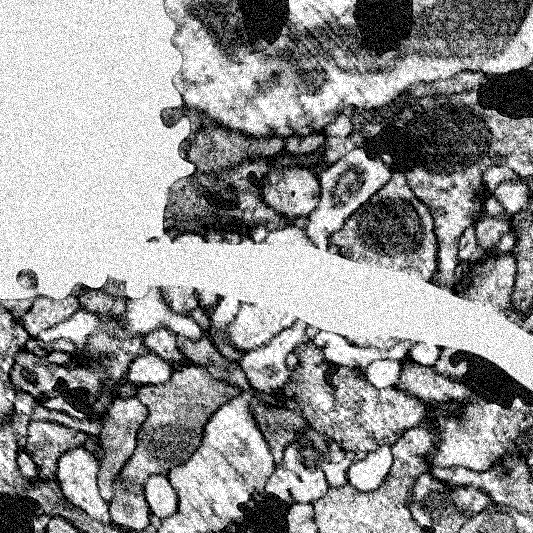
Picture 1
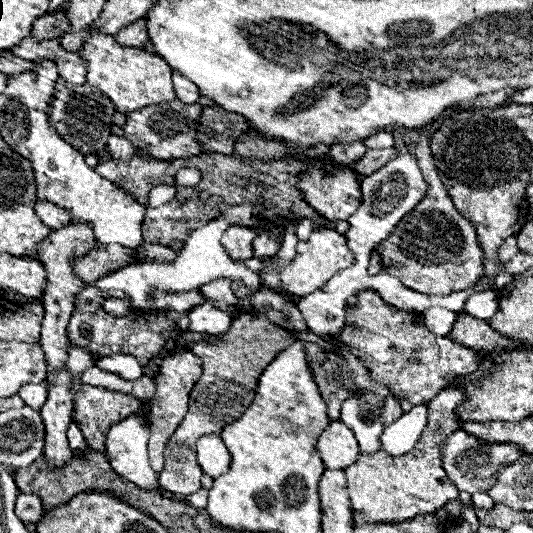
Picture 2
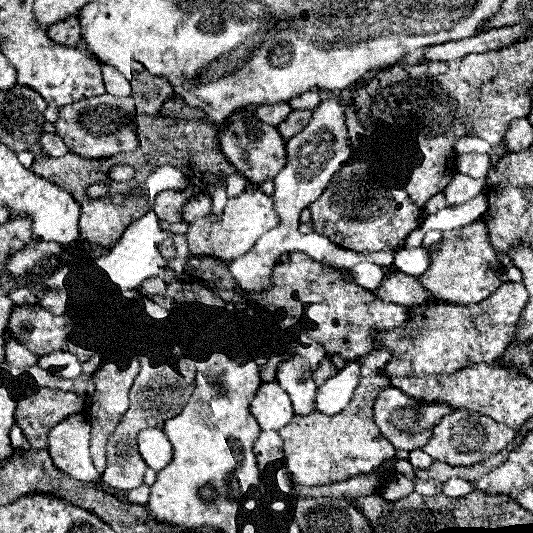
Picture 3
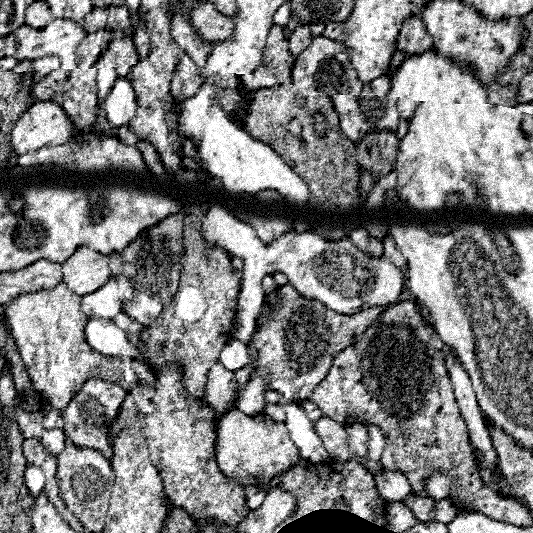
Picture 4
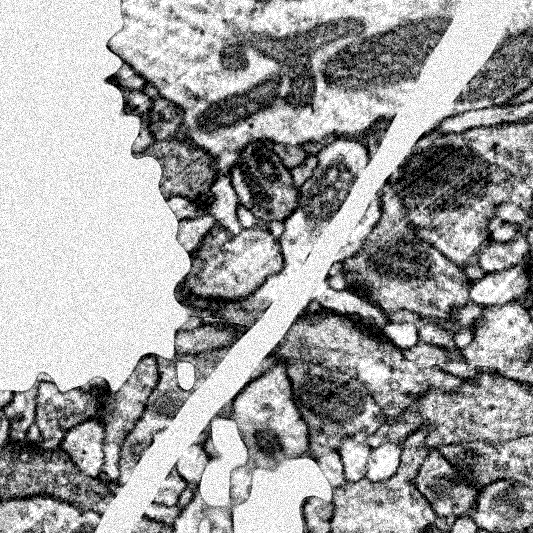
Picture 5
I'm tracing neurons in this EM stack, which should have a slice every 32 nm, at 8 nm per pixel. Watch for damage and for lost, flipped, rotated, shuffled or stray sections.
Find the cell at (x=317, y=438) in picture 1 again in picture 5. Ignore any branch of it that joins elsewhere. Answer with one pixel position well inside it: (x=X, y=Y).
(x=354, y=457)

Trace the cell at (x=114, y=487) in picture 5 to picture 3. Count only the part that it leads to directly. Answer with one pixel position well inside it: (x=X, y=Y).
(x=140, y=496)

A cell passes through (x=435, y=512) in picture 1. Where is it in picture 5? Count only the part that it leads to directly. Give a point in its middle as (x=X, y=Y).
(x=450, y=497)

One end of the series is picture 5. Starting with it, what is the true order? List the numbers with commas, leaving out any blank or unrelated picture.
5, 4, 3, 2, 1

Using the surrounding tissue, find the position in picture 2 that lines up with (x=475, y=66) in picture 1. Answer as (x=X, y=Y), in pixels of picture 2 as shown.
(x=517, y=78)

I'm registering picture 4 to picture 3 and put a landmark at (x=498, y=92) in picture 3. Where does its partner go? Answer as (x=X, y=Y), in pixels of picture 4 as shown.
(x=431, y=461)

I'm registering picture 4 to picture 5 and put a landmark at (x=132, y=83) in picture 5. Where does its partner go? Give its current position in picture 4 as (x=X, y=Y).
(x=407, y=107)

